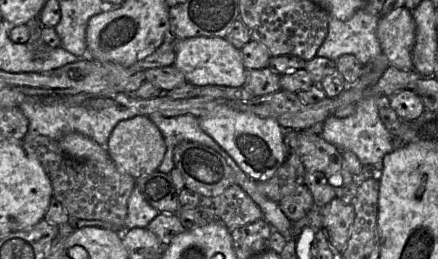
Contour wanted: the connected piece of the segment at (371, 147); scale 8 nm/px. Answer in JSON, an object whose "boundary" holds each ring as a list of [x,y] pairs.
{"boundary":[[[379,97],[362,98],[356,104],[353,114],[345,118],[334,115],[327,117],[323,122],[320,136],[337,149],[352,151],[360,160],[362,165],[373,165],[377,170],[383,168],[383,158],[387,153],[395,149],[392,134],[387,130],[379,117],[376,100]]]}

